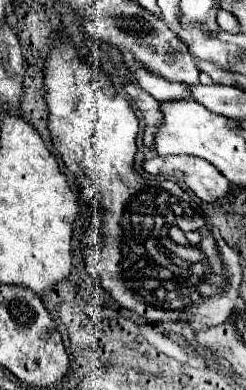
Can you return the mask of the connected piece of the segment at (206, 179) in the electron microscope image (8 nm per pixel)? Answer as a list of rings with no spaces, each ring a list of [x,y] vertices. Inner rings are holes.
[[[169,155],[169,157],[153,157],[143,161],[143,171],[149,175],[163,175],[163,177],[175,177],[187,185],[201,201],[213,203],[227,195],[229,181],[219,175],[219,169],[211,165],[209,161],[203,161],[199,157],[187,157],[187,155]]]

